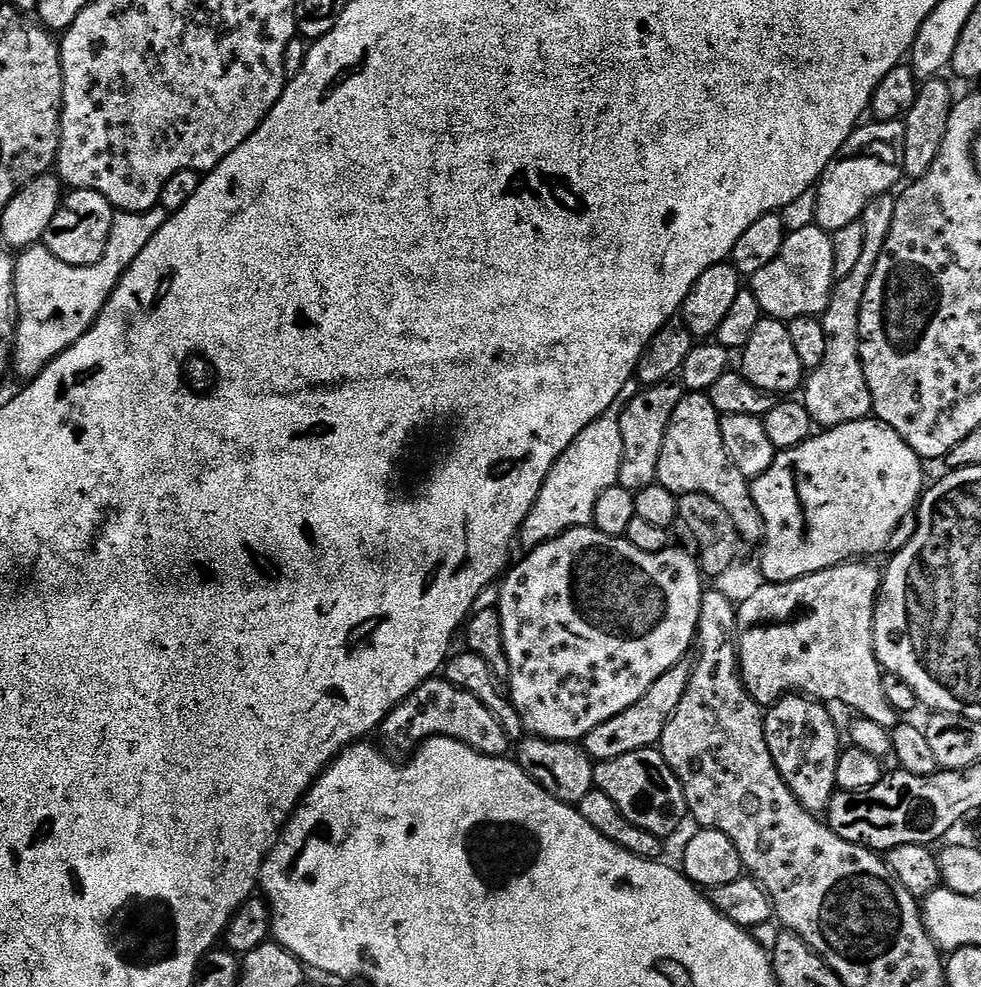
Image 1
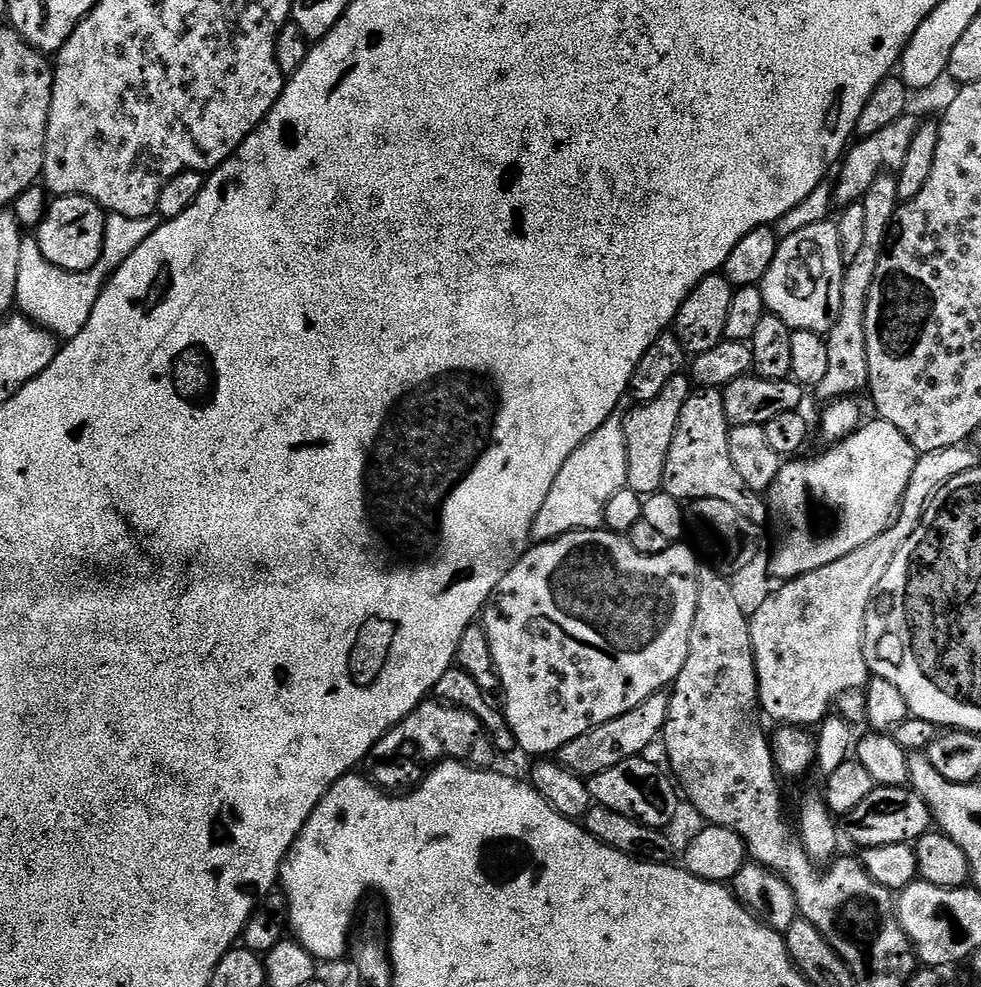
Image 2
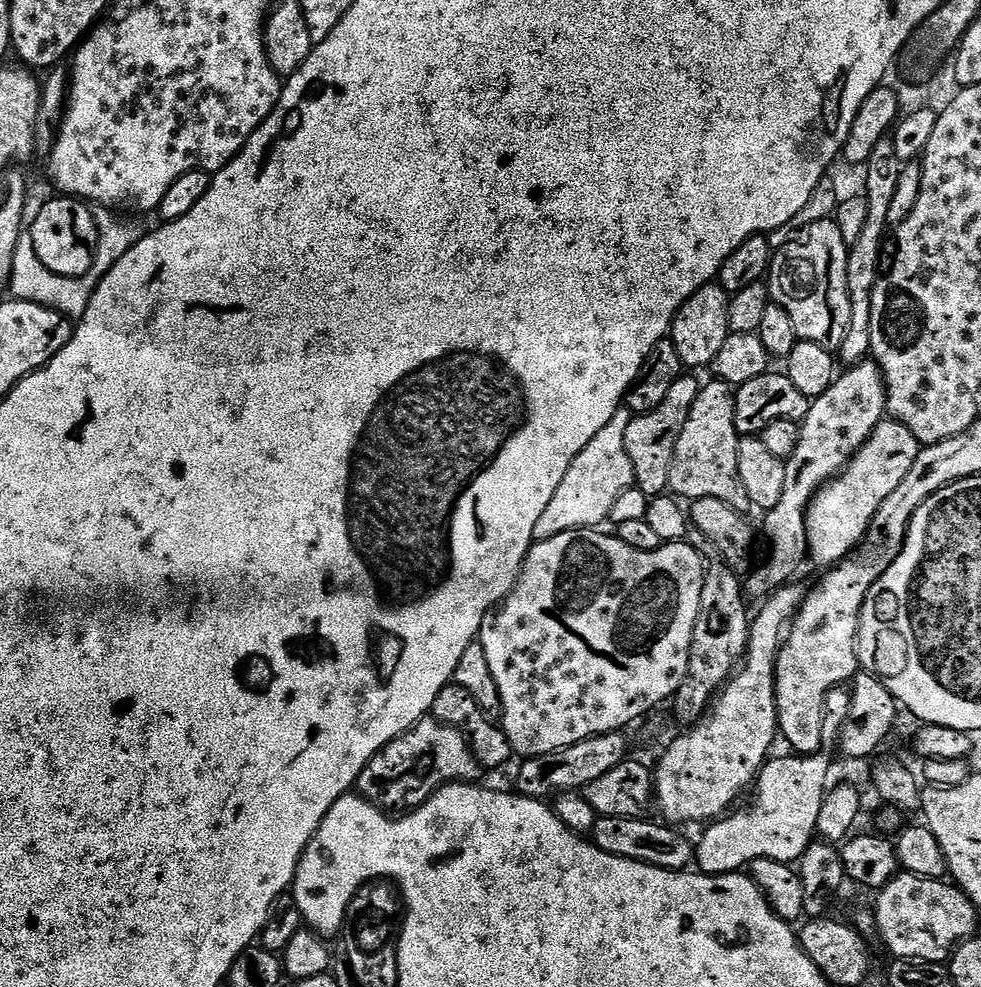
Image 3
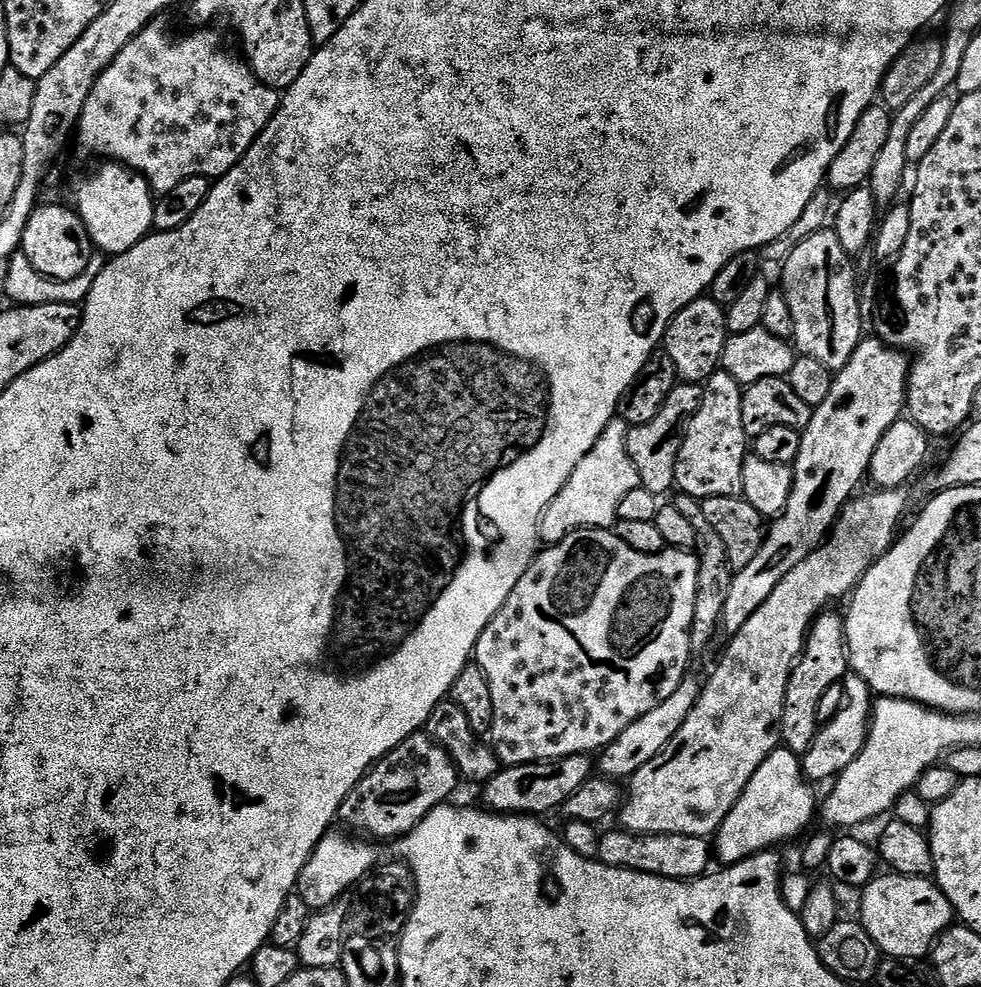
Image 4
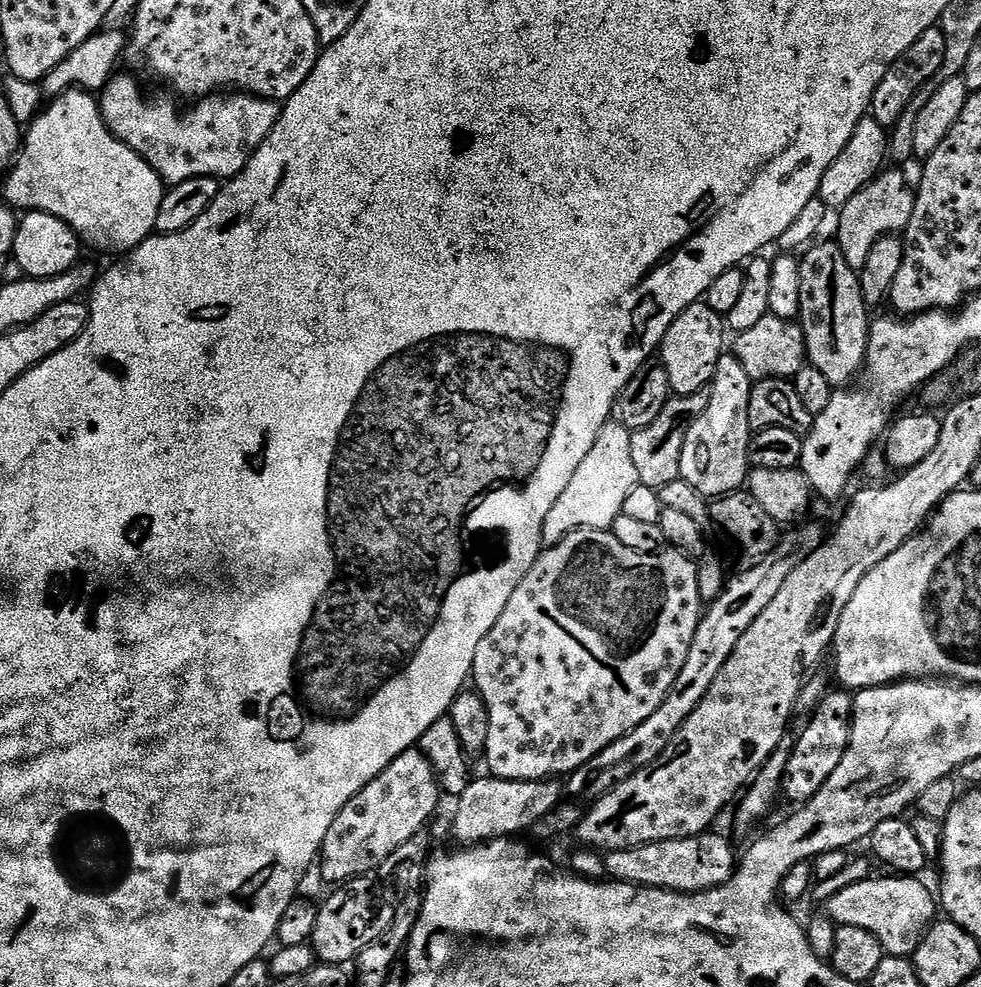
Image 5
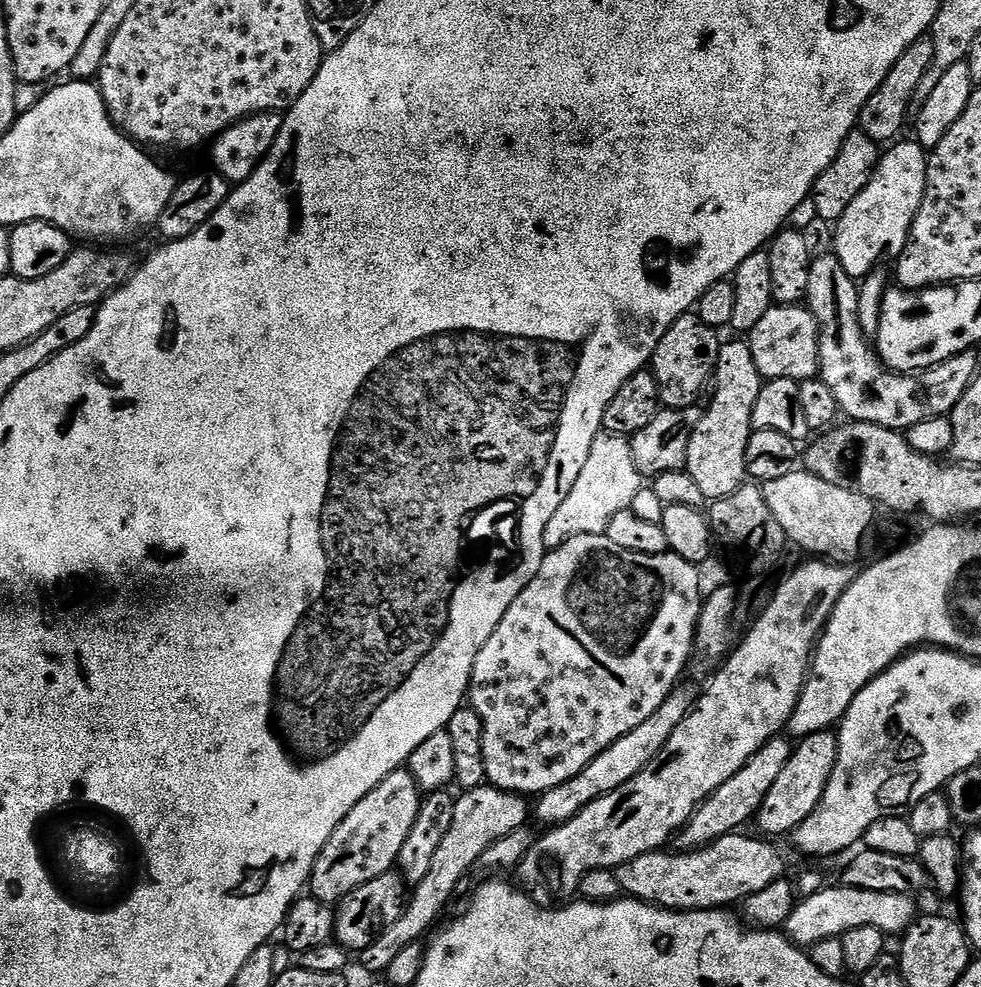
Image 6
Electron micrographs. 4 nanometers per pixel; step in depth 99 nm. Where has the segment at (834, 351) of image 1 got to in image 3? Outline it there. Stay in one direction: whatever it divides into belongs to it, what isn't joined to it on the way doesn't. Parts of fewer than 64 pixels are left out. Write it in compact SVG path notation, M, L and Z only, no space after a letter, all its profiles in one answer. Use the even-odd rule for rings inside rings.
M885 138L874 146L874 154L870 154L864 176L863 195L868 201L868 213L866 214L866 226L862 234L858 234L858 242L854 242L848 250L848 265L846 266L846 286L850 294L850 330L846 330L846 338L842 342L838 353L839 363L844 366L859 364L871 353L870 346L870 310L872 309L872 291L876 280L882 271L882 253L886 248L886 236L884 231L890 228L888 223L888 211L894 194L898 191L898 178L902 161L898 158L894 142Z

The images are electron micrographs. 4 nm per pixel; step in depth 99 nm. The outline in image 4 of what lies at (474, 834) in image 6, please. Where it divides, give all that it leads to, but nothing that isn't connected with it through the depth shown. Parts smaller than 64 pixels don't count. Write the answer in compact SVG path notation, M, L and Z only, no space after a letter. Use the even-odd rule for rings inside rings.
M591 755L567 756L561 760L547 760L537 764L514 764L501 767L500 773L483 785L484 800L489 809L509 816L544 814L563 809L565 802L578 786L593 779L594 760Z

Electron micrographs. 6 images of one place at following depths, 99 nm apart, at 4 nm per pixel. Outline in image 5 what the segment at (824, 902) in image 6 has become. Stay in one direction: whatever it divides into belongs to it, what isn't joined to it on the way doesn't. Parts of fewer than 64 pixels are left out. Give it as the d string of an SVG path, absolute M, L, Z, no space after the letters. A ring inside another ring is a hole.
M884 874L888 876L880 876L875 880L875 878L869 878L864 881L858 882L856 885L847 886L846 889L841 890L838 894L834 894L832 898L826 903L826 915L833 924L837 926L862 926L862 930L870 930L870 934L874 934L874 938L878 938L878 942L882 942L885 953L889 956L907 956L911 957L917 950L918 946L922 942L922 938L928 929L932 927L934 921L938 916L938 900L934 895L933 889L932 892L927 888L926 885L920 881L920 878L913 878L911 876L906 876L903 874Z

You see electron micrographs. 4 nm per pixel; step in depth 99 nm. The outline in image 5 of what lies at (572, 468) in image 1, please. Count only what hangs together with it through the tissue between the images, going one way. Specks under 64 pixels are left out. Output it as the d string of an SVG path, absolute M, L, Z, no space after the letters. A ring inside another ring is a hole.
M607 423L598 434L590 454L582 458L582 466L574 470L570 486L562 490L562 498L554 504L554 510L544 523L544 538L549 545L559 544L570 532L581 530L608 530L622 515L626 498L638 485L638 470L634 470L634 457L630 455L632 432L626 426Z

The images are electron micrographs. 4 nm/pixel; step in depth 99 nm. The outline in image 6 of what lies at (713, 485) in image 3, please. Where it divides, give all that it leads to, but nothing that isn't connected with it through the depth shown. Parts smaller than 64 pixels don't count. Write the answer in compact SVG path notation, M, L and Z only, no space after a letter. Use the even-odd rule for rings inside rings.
M732 339L736 340L721 343L714 373L716 393L712 396L712 405L704 408L704 417L692 432L688 447L686 470L708 502L734 494L734 490L746 482L746 442L754 430L752 411L762 383L747 339Z

